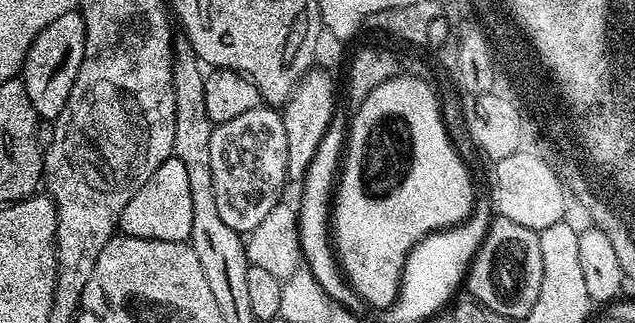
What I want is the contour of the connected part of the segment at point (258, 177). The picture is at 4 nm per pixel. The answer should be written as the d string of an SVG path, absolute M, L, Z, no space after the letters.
M260 105L238 118L215 125L210 138L210 168L214 181L214 196L222 222L235 232L252 233L282 200L284 184L288 182L289 142L283 115L272 106Z

